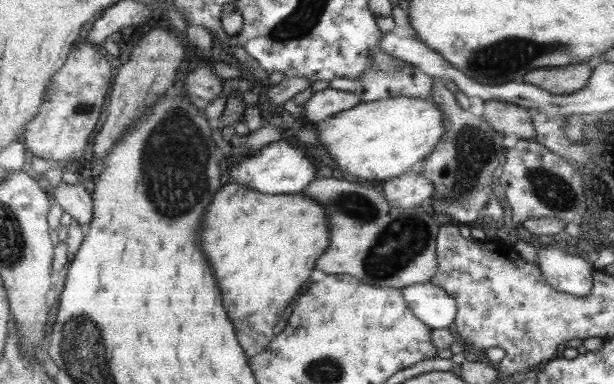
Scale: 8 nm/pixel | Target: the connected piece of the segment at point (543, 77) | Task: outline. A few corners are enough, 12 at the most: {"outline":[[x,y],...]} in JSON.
{"outline":[[586,63],[544,67],[522,82],[548,94],[572,94],[592,74]]}

